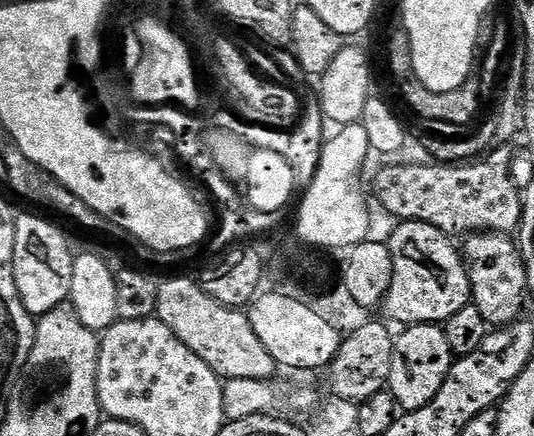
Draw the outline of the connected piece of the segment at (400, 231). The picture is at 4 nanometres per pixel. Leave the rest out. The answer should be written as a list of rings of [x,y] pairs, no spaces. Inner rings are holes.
[[[404,220],[397,225],[398,229],[390,236],[388,251],[392,260],[392,282],[388,288],[385,300],[380,308],[386,311],[387,321],[395,320],[398,326],[412,324],[441,325],[456,310],[464,310],[464,306],[471,303],[470,276],[466,273],[466,261],[462,259],[461,251],[456,247],[447,233],[441,232],[436,226],[425,224],[419,220]]]

